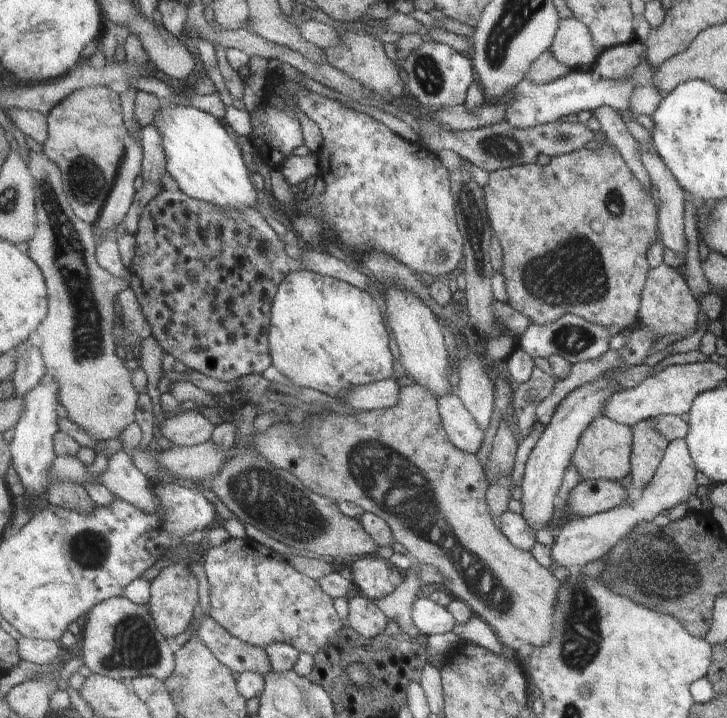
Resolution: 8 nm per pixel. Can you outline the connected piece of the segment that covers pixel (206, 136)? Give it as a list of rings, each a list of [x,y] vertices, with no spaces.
[[[164,101],[156,112],[155,122],[164,138],[168,162],[166,170],[178,182],[181,191],[186,192],[190,197],[207,201],[222,209],[242,211],[247,207],[255,206],[257,192],[255,192],[255,185],[250,178],[252,173],[243,159],[244,153],[241,151],[234,134],[229,128],[225,128],[216,116],[191,105]]]

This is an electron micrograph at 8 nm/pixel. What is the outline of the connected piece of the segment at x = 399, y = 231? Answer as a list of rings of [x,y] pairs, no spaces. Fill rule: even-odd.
[[[307,88],[299,89],[296,92],[298,99],[298,106],[303,112],[312,119],[322,132],[323,142],[318,150],[319,154],[319,164],[321,167],[321,172],[319,176],[323,178],[325,182],[325,192],[323,194],[304,194],[301,195],[301,201],[297,210],[299,212],[311,211],[314,215],[321,217],[329,226],[333,227],[337,232],[339,240],[345,243],[349,247],[354,249],[354,251],[361,253],[373,251],[383,251],[387,254],[393,255],[396,259],[399,259],[403,264],[411,267],[417,274],[431,274],[435,277],[451,277],[460,270],[462,270],[462,265],[464,262],[464,238],[463,233],[458,225],[458,215],[457,209],[455,208],[454,193],[452,192],[450,183],[450,171],[441,164],[441,160],[437,157],[436,153],[431,152],[427,147],[425,147],[420,142],[412,143],[398,136],[395,132],[392,132],[383,123],[365,115],[364,113],[351,110],[351,108],[345,108],[343,104],[333,99],[329,99],[317,92],[307,90]],[[444,250],[446,252],[446,259],[441,262],[439,258],[439,252]]]

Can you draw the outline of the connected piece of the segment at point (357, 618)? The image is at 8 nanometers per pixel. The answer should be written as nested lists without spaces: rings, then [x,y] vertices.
[[[356,596],[348,600],[350,613],[347,626],[353,627],[361,636],[372,639],[382,635],[388,627],[389,618],[369,597]]]

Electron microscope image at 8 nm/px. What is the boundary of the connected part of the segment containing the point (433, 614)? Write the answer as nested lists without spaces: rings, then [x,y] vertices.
[[[424,594],[415,601],[412,619],[427,637],[453,633],[458,623],[447,607],[440,606]]]

